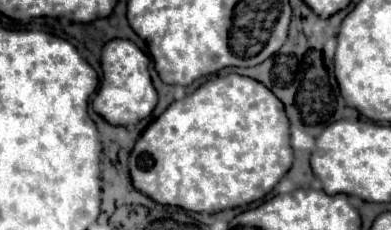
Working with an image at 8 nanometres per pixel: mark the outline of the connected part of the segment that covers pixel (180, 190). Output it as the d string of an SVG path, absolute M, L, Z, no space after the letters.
M227 75L201 85L181 101L173 101L139 137L129 157L133 187L161 205L177 205L199 213L217 213L263 199L289 171L293 149L289 145L289 119L283 103L259 81Z

